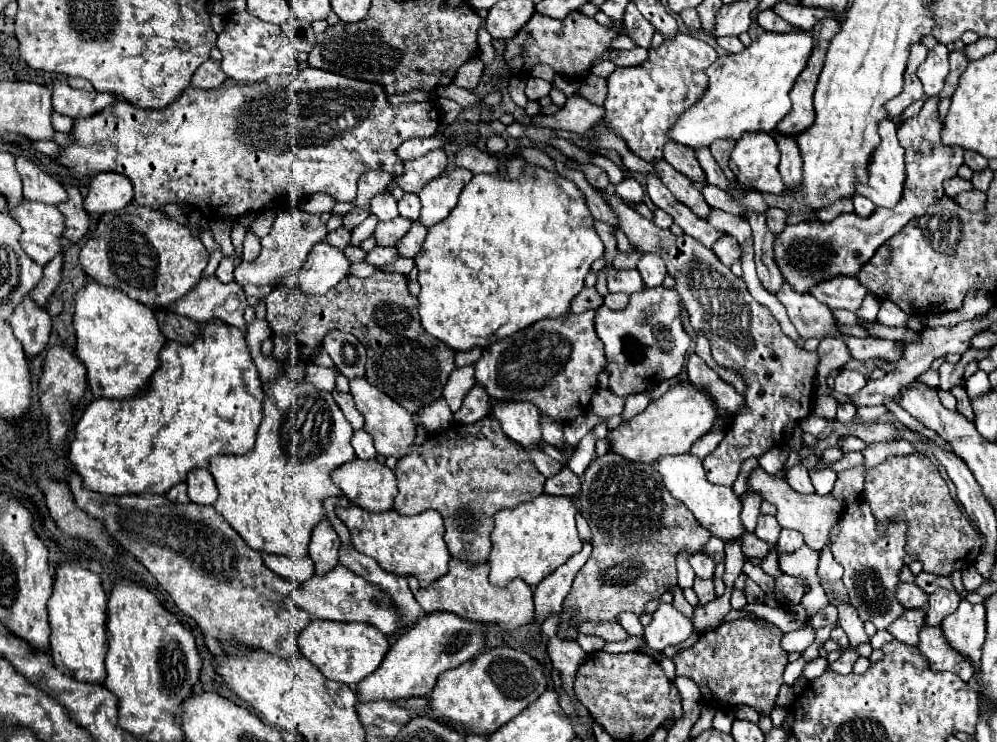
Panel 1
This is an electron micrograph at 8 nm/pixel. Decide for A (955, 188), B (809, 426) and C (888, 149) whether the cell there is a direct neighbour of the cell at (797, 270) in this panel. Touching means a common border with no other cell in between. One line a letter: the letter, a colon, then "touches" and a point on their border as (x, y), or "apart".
A: touches (947, 179)
B: apart
C: touches (904, 171)

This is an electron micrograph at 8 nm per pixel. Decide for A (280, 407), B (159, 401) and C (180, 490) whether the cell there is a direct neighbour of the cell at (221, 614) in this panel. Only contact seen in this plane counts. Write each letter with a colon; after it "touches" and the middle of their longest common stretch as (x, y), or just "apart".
A: touches (235, 530)
B: touches (107, 493)
C: touches (175, 501)

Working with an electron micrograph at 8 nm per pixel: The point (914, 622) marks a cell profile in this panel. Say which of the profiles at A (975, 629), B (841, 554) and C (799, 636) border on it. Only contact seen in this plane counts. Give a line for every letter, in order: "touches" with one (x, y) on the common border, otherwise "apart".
A: apart
B: touches (896, 618)
C: apart

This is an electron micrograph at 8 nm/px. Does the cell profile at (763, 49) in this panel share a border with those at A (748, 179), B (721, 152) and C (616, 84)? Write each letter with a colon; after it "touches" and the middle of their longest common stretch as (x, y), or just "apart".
A: touches (752, 131)
B: touches (723, 138)
C: touches (696, 100)

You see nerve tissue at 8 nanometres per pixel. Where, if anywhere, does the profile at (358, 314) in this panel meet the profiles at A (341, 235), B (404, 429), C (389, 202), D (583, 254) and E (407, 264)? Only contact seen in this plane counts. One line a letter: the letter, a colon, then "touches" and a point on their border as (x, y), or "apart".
A: apart
B: touches (388, 395)
C: apart
D: touches (428, 332)
E: touches (394, 271)

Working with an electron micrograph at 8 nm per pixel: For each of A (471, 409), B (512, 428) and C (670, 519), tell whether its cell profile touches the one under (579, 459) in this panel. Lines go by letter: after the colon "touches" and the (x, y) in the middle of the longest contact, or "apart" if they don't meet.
A: apart
B: apart
C: touches (588, 466)

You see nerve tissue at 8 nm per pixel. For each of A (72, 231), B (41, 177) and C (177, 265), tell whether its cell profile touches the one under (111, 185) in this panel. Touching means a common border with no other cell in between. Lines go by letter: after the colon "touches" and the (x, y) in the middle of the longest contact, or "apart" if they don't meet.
A: touches (85, 209)
B: apart
C: touches (114, 211)

